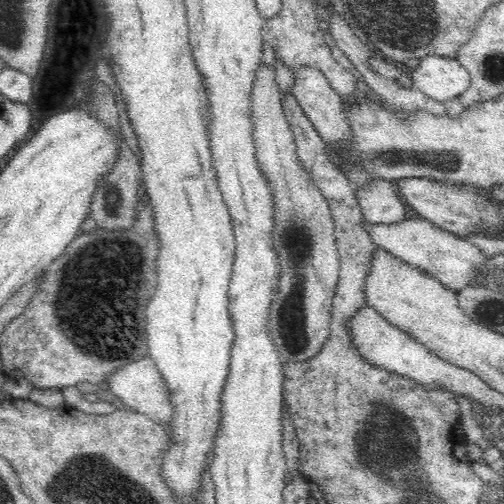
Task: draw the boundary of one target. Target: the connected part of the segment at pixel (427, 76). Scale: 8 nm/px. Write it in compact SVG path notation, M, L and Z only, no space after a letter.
M438 55L424 56L409 76L414 89L444 103L459 98L471 84L471 77L462 64L455 58Z

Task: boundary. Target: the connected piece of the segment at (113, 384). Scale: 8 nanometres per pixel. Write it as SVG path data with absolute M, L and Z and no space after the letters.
M152 357L140 358L136 362L130 362L126 366L118 368L114 374L110 374L110 378L106 382L109 386L108 393L115 398L119 406L145 414L154 422L165 427L174 418L174 405L170 401L170 389Z

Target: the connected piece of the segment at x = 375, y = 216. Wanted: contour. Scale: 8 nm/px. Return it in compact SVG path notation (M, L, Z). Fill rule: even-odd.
M375 179L368 186L355 189L365 222L370 224L392 224L402 222L408 210L394 191L394 182Z

